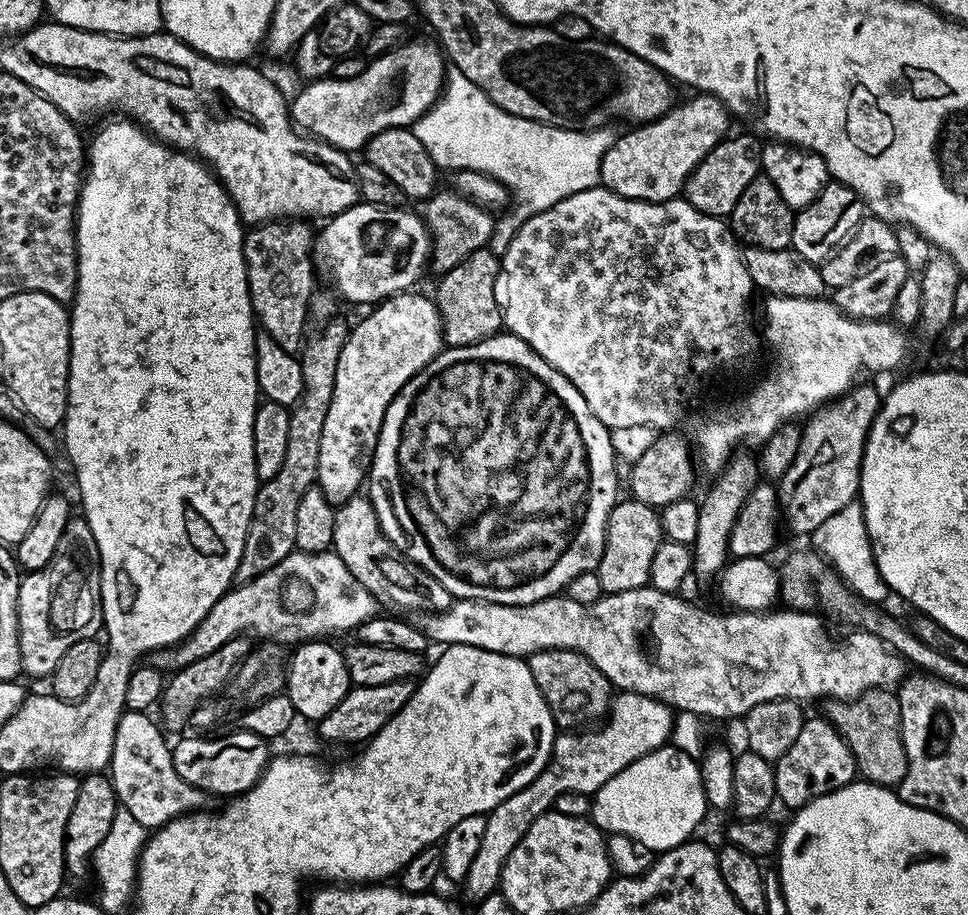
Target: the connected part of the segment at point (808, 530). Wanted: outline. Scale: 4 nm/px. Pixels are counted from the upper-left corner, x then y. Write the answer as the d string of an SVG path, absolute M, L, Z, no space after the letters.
M853 386L842 396L820 405L815 412L811 413L803 421L800 433L800 445L798 454L786 470L786 474L778 481L778 504L782 509L782 520L788 523L788 528L796 536L807 537L818 530L826 518L832 518L838 514L846 505L857 499L860 489L860 459L864 453L864 443L868 437L868 431L876 411L882 403L881 393L872 388L860 388Z

